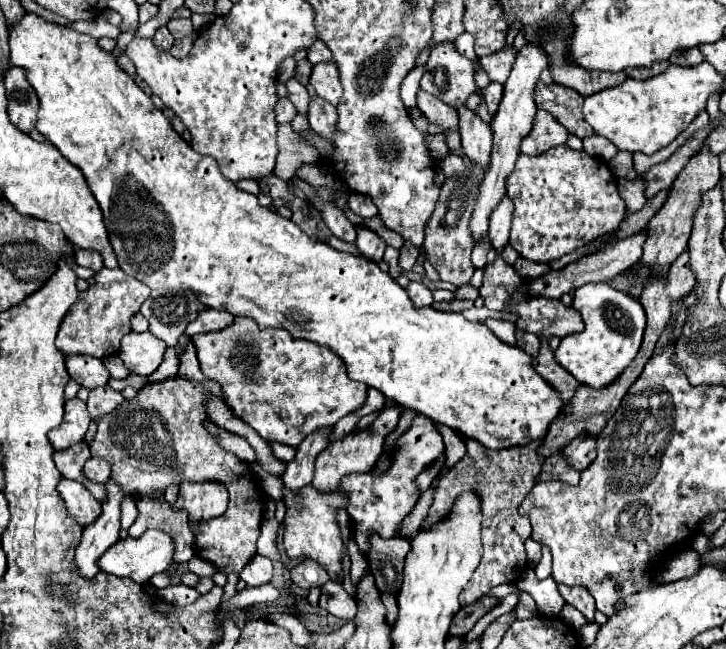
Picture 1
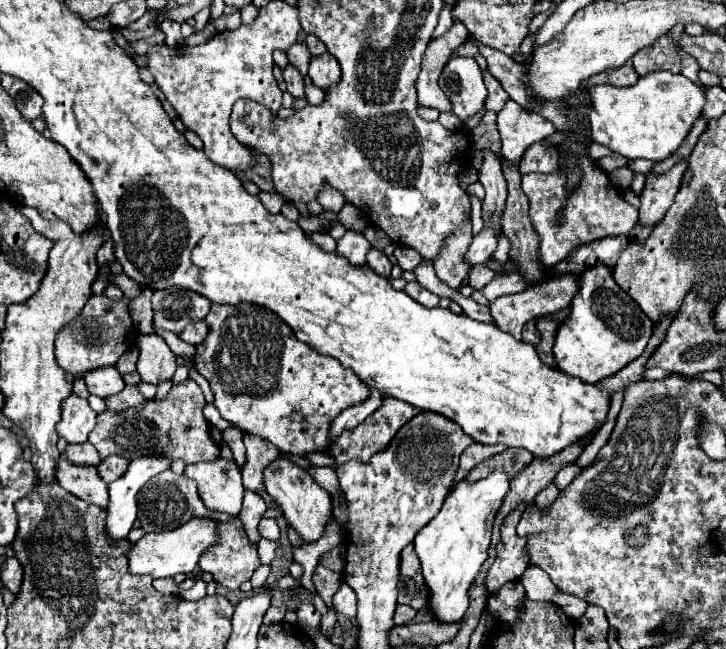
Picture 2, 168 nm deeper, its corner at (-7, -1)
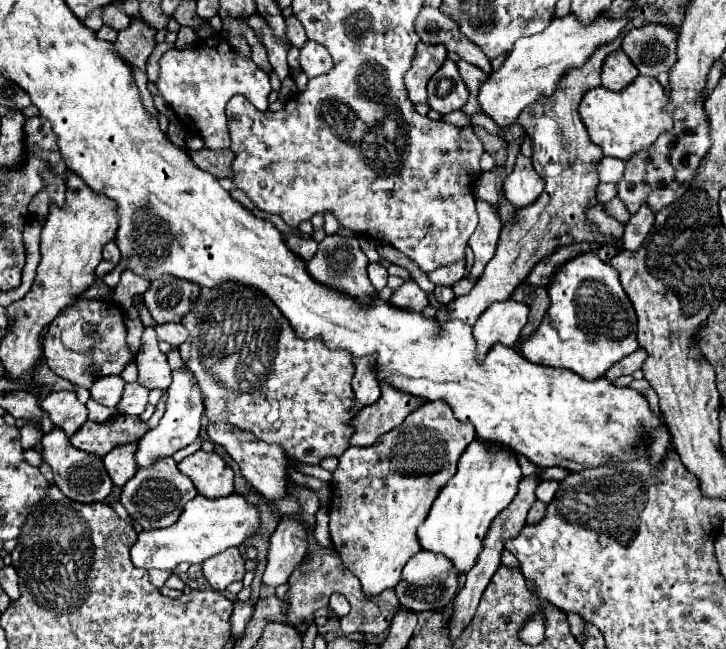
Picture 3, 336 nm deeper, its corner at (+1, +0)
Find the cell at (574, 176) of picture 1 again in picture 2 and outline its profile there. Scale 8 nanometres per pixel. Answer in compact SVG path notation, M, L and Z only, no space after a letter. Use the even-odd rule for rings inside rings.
M572 159L572 163L576 163L582 169L582 179L578 187L572 191L566 191L564 187L564 169L558 169L556 173L548 175L522 175L522 189L530 199L530 219L540 235L538 257L544 267L554 267L556 263L566 259L568 253L578 245L592 243L608 235L624 235L638 223L638 209L632 207L618 193L608 175L602 169L598 169L592 159ZM556 215L562 217L562 223L556 223Z

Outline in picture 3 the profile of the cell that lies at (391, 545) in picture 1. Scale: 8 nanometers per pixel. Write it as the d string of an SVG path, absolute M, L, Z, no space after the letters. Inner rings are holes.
M420 552L414 554L404 570L402 570L402 580L398 582L396 596L400 600L400 604L406 610L412 612L434 612L440 610L442 606L450 606L454 596L456 596L456 588L458 588L458 574L452 568L450 560L444 558L442 554L432 554L432 552Z

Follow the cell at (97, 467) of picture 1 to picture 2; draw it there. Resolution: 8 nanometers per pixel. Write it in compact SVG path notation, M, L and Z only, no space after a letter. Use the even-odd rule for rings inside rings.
M110 455L110 457L106 457L106 459L100 461L98 473L104 479L104 483L112 483L114 479L118 479L118 477L124 475L124 471L128 469L128 463L130 461L124 459L122 455Z

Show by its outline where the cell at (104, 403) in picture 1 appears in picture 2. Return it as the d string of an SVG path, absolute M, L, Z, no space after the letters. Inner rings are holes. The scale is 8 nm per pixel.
M126 385L124 391L120 391L118 395L112 395L112 399L106 399L106 405L110 411L126 411L130 407L136 407L136 405L142 405L146 399L144 395L138 391L136 385Z

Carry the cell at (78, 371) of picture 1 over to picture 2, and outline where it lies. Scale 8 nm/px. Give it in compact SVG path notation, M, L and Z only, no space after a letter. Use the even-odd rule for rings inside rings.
M100 367L100 371L92 371L92 375L84 377L84 381L88 385L88 391L102 399L112 397L124 389L122 375L116 367Z

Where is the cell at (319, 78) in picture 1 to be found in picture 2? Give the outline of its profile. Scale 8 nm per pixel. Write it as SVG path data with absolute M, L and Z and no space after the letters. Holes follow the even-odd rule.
M324 53L324 55L318 55L318 57L310 59L308 75L310 75L314 85L318 85L322 89L328 89L332 83L340 81L340 65L330 53Z

